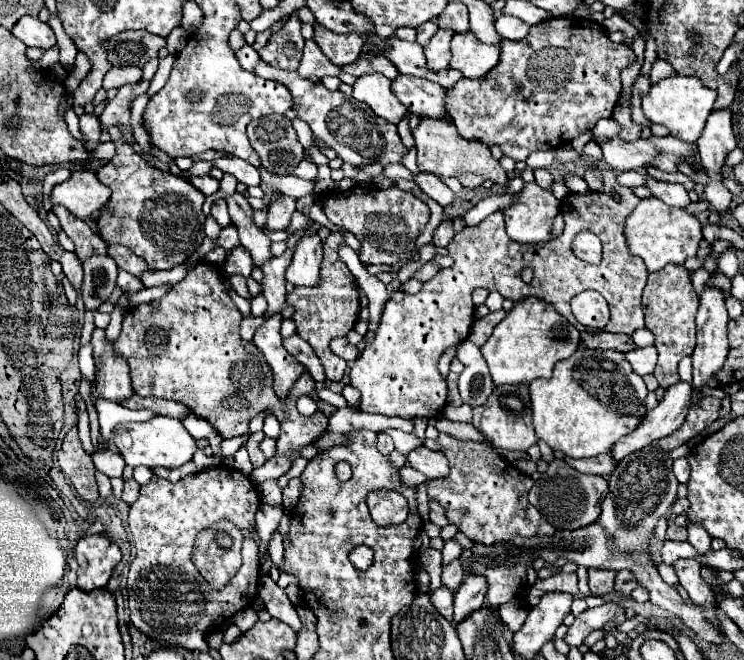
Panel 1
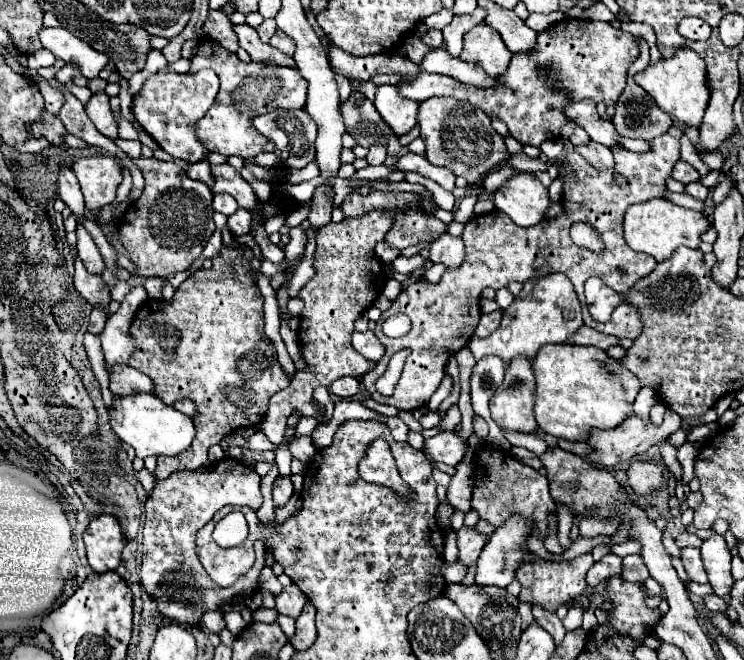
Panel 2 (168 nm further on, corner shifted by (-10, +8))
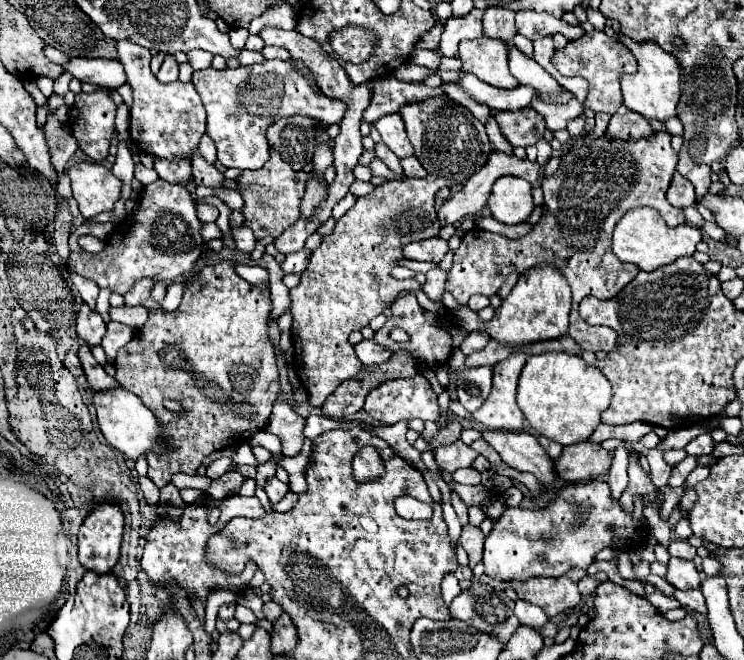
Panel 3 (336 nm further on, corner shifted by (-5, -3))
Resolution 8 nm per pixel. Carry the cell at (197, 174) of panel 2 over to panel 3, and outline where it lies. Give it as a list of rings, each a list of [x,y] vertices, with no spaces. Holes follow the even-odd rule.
[[[155,159],[155,171],[167,183],[181,183],[181,185],[185,185],[185,183],[191,181],[191,163]]]

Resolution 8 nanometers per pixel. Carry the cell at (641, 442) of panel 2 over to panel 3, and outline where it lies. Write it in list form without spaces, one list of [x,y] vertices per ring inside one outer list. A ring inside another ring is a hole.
[[[575,443],[567,445],[555,461],[559,477],[565,481],[591,481],[609,473],[615,451],[605,449],[601,443]]]

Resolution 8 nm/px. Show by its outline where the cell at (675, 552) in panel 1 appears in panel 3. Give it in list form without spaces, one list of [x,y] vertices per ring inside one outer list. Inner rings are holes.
[[[673,541],[667,549],[671,557],[679,557],[679,559],[695,559],[697,555],[695,547],[691,547],[687,541]]]

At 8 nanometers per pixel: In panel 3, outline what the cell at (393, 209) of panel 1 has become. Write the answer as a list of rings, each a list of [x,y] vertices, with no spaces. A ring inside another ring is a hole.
[[[431,237],[419,243],[409,243],[403,247],[403,255],[407,259],[415,259],[415,261],[431,261],[431,263],[439,263],[443,259],[443,255],[447,253],[449,245],[445,239],[441,237]]]

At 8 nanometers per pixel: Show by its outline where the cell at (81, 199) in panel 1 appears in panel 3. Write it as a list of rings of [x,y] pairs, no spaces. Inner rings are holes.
[[[77,163],[67,171],[71,179],[73,197],[85,219],[95,217],[103,211],[111,211],[119,199],[121,181],[101,163]]]

